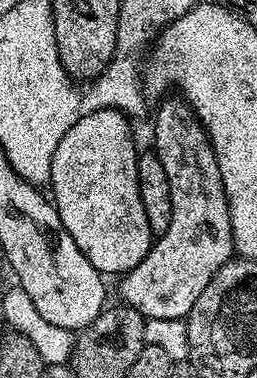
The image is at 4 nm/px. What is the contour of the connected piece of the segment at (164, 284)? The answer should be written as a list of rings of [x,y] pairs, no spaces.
[[[168,95],[156,109],[156,126],[152,129],[152,137],[156,140],[154,152],[162,159],[162,168],[166,170],[166,179],[170,182],[170,227],[153,240],[152,249],[130,272],[123,274],[120,281],[119,300],[125,305],[134,307],[145,319],[184,319],[190,307],[206,291],[206,283],[214,279],[214,275],[223,265],[233,260],[234,248],[231,227],[231,208],[228,195],[223,187],[222,172],[219,171],[215,148],[208,140],[208,132],[200,122],[191,105],[183,96]]]

